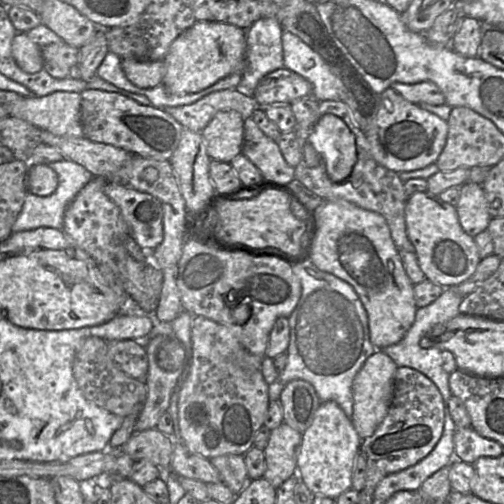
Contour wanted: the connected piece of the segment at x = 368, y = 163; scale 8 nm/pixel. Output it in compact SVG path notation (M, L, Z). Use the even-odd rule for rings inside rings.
M326 100L320 101L317 111L308 119L297 123L294 131L300 150L300 161L295 169L295 178L299 180L307 189L321 197L324 201L346 200L360 208L381 214L390 229L391 237L398 250L415 252L415 248L409 240L406 232L405 206L407 195L404 189L404 183L399 178L399 174L389 170L377 163L370 154L370 146L365 133L355 124L352 113L344 101ZM326 114L332 114L340 119L349 127L356 140L356 163L350 176L342 182L332 182L325 169L325 165L320 164L317 167L309 167L306 164L304 156L305 144L308 137L318 124L320 118Z

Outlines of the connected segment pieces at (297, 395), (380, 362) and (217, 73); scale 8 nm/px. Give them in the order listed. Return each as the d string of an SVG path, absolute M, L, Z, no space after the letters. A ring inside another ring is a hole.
M299 379L285 385L279 400L283 408L284 422L300 433L310 427L322 403L314 387Z
M376 350L356 374L353 391L352 424L361 439L370 437L384 420L391 405L394 393L395 373L398 366L382 350Z
M198 21L172 42L163 58L165 73L162 83L172 95L200 92L230 74L242 73L245 51L246 30L223 22Z

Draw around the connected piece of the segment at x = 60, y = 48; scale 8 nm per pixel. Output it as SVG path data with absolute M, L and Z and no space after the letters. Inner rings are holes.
M63 40L41 48L43 69L52 77L64 79L74 72L78 65L79 49Z

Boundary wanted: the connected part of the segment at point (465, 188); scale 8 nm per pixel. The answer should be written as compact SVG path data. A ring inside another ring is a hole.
M466 182L460 188L460 198L456 205L458 220L462 229L475 237L487 230L491 216L482 185Z

